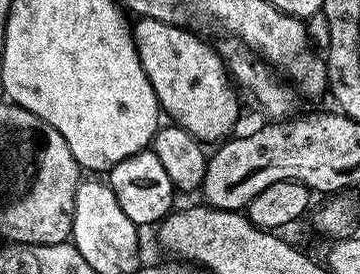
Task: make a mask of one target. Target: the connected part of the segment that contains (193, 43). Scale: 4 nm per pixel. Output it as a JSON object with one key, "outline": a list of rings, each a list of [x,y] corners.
{"outline":[[[151,18],[138,19],[132,30],[140,65],[144,65],[165,118],[167,115],[171,124],[183,127],[204,145],[225,140],[238,123],[240,96],[217,50],[193,35],[193,30]]]}

